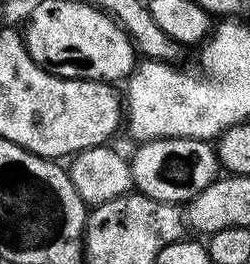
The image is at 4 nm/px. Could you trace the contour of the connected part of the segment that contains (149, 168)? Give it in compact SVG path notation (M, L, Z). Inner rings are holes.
M168 136L139 143L134 156L129 157L134 188L143 196L169 204L189 202L204 190L220 172L215 149L205 140L186 140L183 136Z

